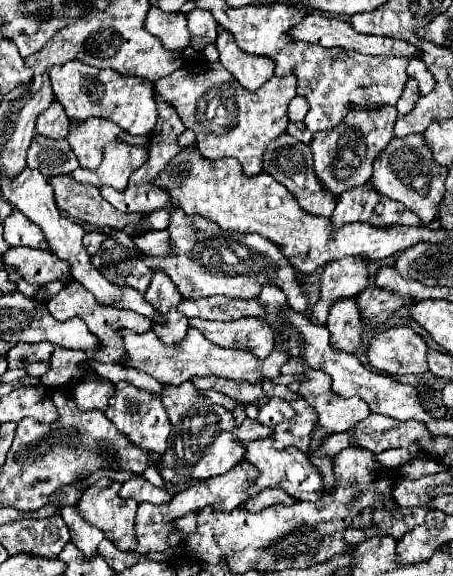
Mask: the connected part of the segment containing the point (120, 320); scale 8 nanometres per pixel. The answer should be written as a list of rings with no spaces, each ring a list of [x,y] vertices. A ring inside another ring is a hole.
[[[70,282],[66,284],[50,302],[48,302],[48,310],[50,314],[62,322],[62,320],[68,320],[72,316],[78,316],[86,322],[88,330],[98,338],[98,348],[96,350],[90,350],[88,356],[96,362],[116,362],[116,364],[122,364],[126,366],[128,360],[126,360],[126,352],[124,352],[124,342],[122,342],[122,330],[132,330],[138,334],[148,332],[152,328],[152,320],[146,318],[146,316],[140,316],[132,310],[120,310],[120,308],[114,308],[114,306],[104,306],[100,302],[96,302],[94,294],[90,294],[84,286],[80,286],[78,282]]]

